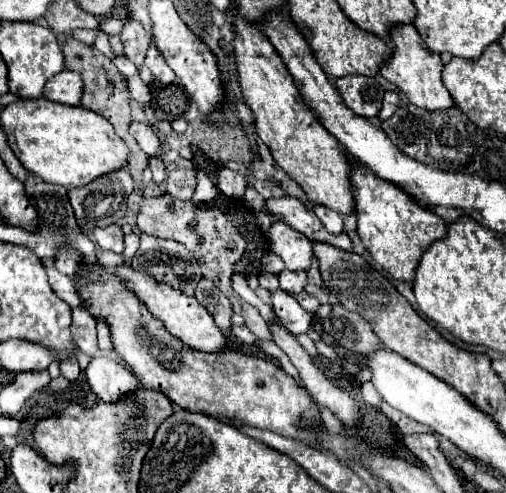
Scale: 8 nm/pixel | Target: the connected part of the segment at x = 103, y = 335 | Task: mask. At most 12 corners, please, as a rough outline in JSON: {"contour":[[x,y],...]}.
{"contour":[[98,320],[98,346],[112,350],[110,330]]}

